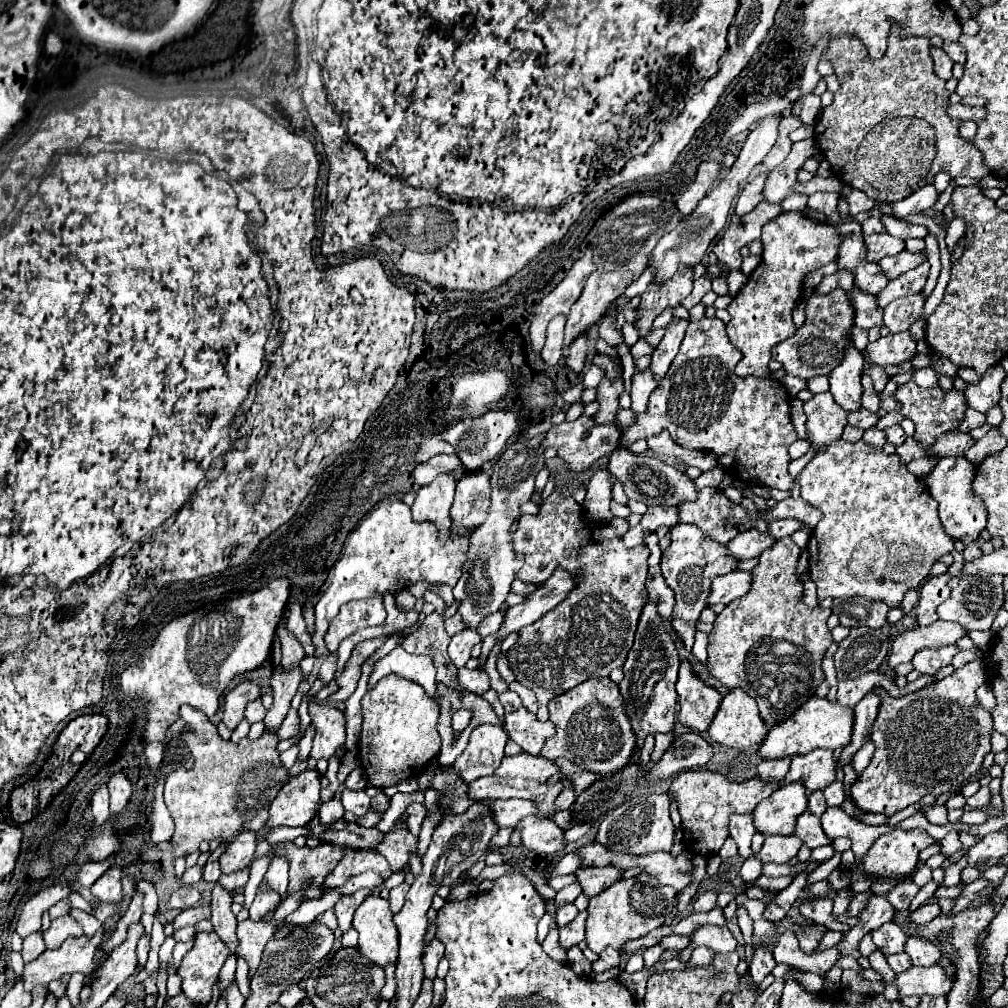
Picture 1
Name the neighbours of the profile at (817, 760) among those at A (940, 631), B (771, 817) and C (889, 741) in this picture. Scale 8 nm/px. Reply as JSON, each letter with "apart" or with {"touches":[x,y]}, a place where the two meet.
{"A":"apart","B":{"touches":[800,783]},"C":"apart"}

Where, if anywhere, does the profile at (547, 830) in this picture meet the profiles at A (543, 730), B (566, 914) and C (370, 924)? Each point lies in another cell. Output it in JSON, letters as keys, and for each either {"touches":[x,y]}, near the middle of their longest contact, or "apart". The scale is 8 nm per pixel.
{"A":"apart","B":"apart","C":"apart"}

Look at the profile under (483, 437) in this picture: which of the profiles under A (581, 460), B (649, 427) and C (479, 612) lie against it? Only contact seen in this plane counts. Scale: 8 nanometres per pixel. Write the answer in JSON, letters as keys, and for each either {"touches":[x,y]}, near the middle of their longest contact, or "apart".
{"A":"apart","B":"apart","C":{"touches":[501,451]}}

